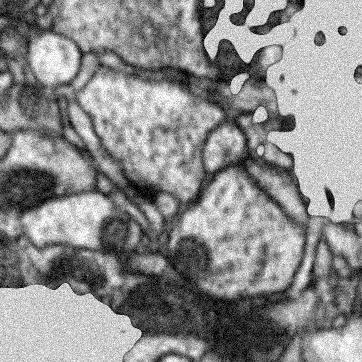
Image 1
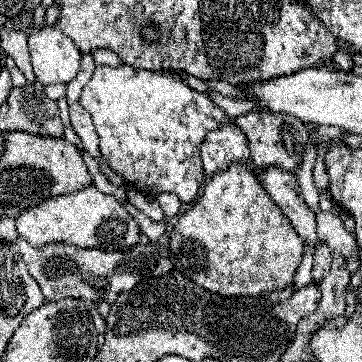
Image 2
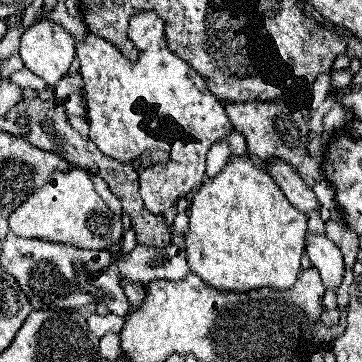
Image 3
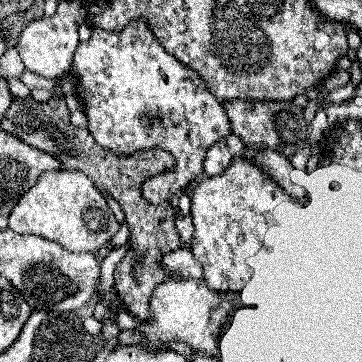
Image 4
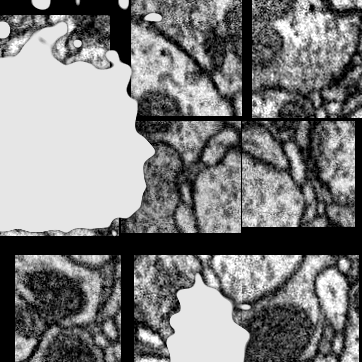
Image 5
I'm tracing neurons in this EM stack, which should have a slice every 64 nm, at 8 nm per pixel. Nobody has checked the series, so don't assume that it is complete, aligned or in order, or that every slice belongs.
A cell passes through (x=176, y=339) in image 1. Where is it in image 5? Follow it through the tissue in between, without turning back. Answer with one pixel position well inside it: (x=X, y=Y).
(x=256, y=343)

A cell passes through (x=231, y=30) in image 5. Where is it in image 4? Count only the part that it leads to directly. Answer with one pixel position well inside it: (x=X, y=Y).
(x=251, y=35)

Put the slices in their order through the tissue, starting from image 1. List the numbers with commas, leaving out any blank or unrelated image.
1, 2, 3, 4, 5

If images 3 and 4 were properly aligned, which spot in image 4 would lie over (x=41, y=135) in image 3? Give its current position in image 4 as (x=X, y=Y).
(x=41, y=135)

